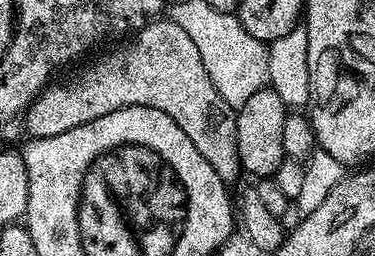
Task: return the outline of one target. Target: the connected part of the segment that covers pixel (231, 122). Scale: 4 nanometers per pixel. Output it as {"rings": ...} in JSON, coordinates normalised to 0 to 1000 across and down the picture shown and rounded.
{"rings":[[[451,66],[403,74],[387,105],[339,148],[328,184],[285,207],[275,230],[232,254],[221,277],[200,285],[189,309],[168,324],[136,320],[107,367],[91,383],[91,402],[69,430],[64,484],[69,527],[104,543],[107,535],[149,535],[149,520],[181,520],[181,504],[203,504],[203,488],[235,488],[235,473],[256,473],[256,457],[277,457],[288,441],[309,441],[309,426],[333,418],[403,418],[427,426],[427,441],[448,441],[491,520],[501,520],[501,551],[523,566],[533,613],[576,660],[589,699],[621,707],[632,684],[648,680],[645,633],[629,582],[629,473],[627,422],[608,414],[597,379],[576,363],[576,332],[565,332],[565,301],[555,301],[555,270],[544,270],[544,238],[533,238],[533,207],[523,176]]]}

